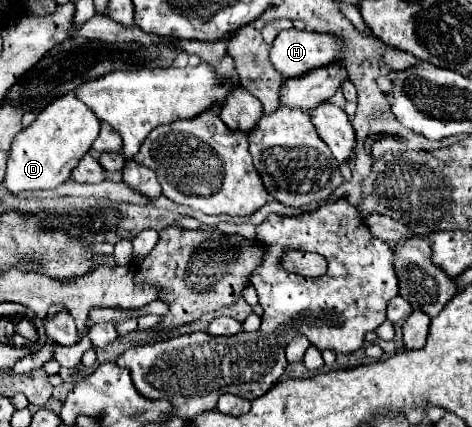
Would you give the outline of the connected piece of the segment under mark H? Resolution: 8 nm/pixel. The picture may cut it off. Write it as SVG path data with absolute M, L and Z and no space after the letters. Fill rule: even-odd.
M291 28L275 38L269 50L269 60L277 72L291 78L341 60L341 48L343 44L331 34Z

